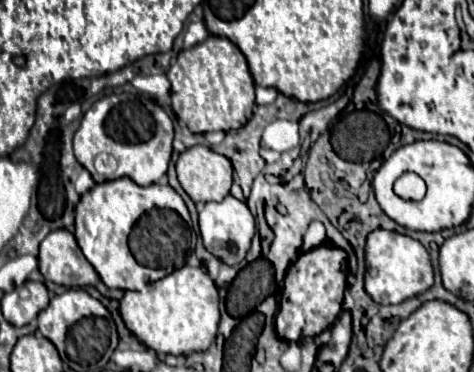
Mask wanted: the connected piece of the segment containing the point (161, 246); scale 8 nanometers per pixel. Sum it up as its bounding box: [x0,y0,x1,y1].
[74,178,197,290]

